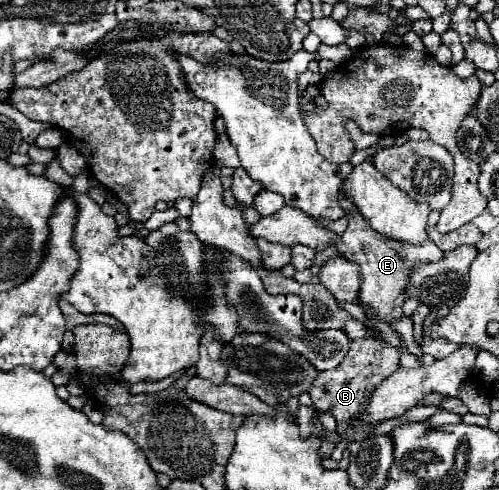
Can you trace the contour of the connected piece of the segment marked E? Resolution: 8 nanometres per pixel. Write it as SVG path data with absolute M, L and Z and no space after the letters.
M351 206L345 212L349 224L347 230L333 242L333 246L339 250L339 254L343 258L347 258L349 262L357 264L361 268L361 290L359 290L359 298L369 304L366 316L369 319L378 319L385 323L390 323L394 319L401 316L401 306L403 306L403 288L407 286L409 280L409 270L415 262L431 262L431 260L439 260L443 256L443 252L431 242L427 240L427 244L423 246L409 246L403 248L401 244L395 244L395 240L387 240L385 236L379 236L379 232L373 232L373 228L367 224L367 220L359 214L359 210L355 206Z

